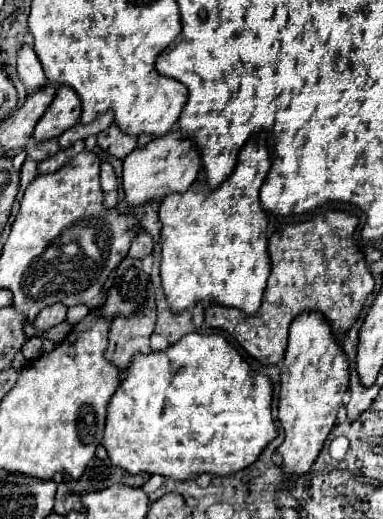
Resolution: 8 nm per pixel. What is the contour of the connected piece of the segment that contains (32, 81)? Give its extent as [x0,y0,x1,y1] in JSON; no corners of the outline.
[17,44,49,94]

